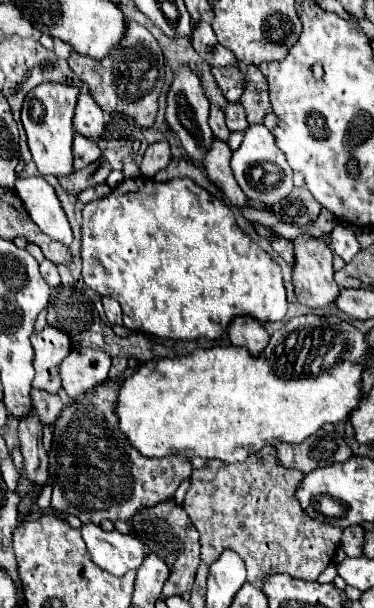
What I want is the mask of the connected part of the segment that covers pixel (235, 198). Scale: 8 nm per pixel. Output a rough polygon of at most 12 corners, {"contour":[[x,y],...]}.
{"contour":[[215,140],[205,156],[209,178],[233,206],[249,198],[229,168],[229,146]]}

